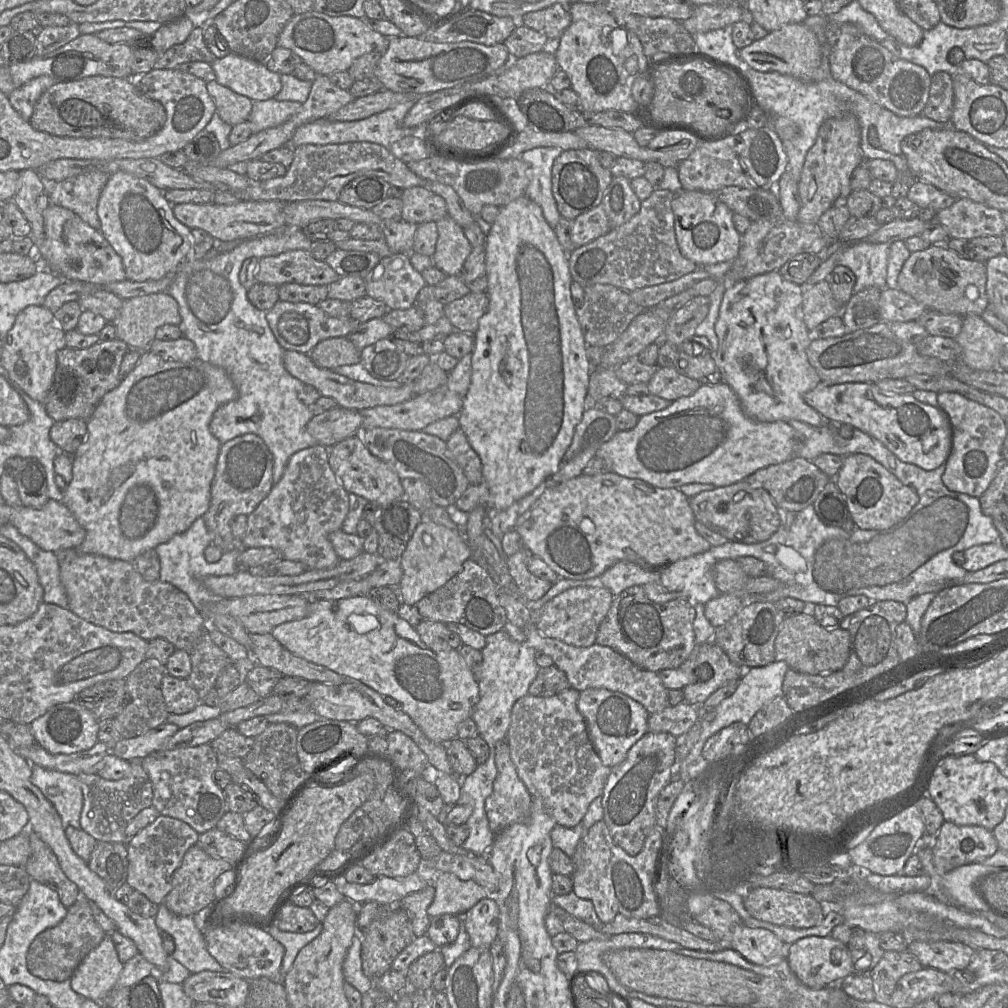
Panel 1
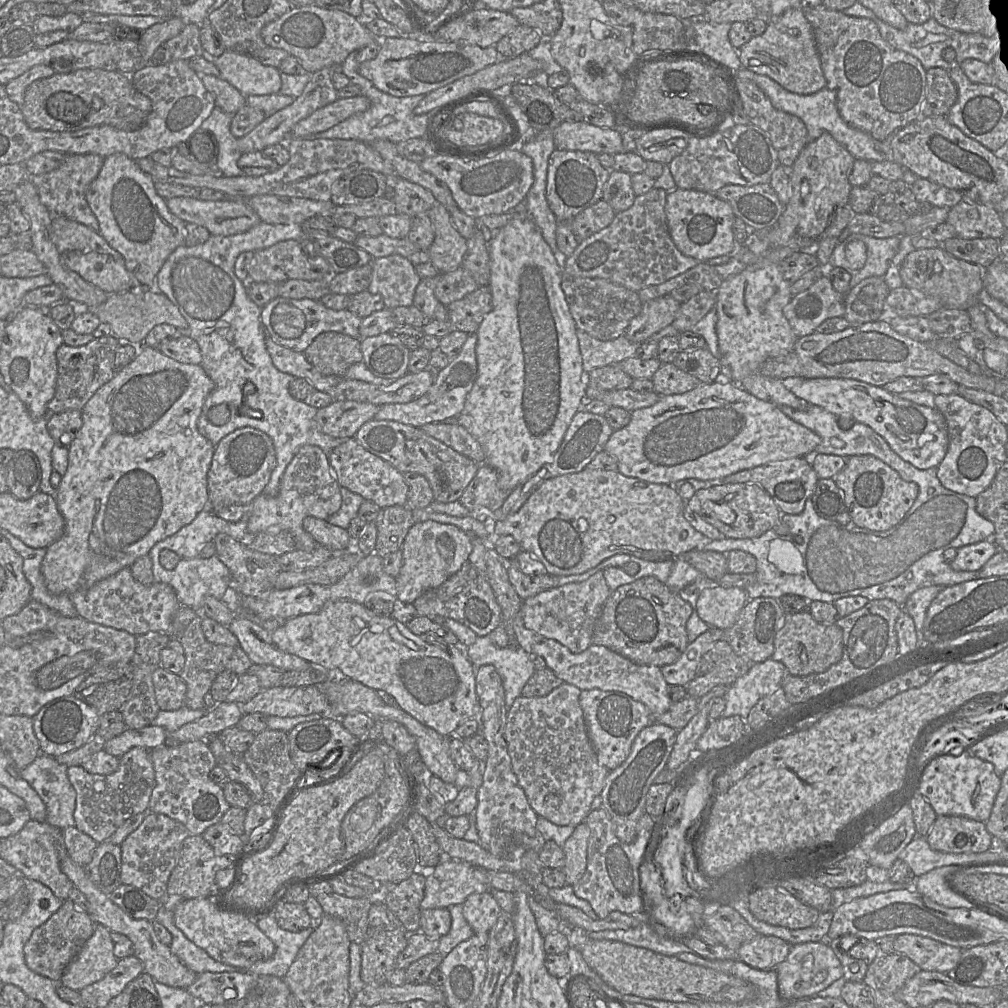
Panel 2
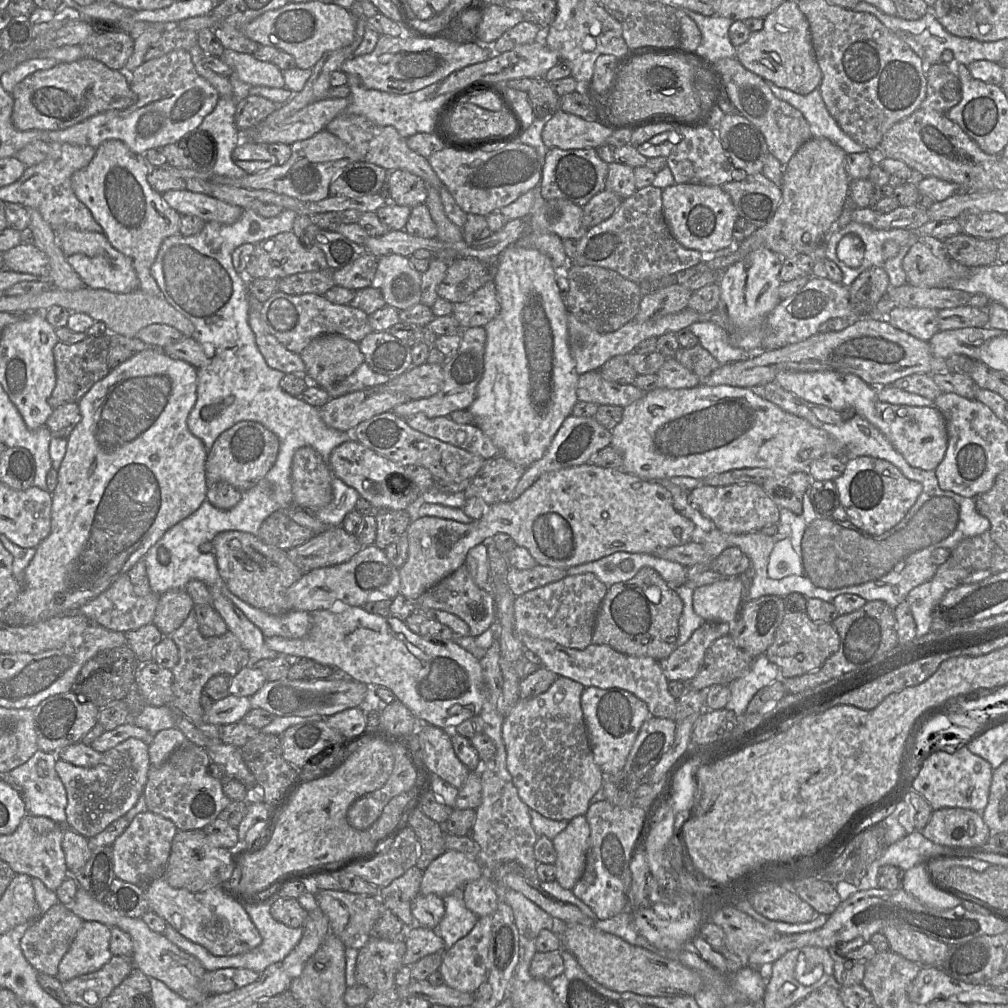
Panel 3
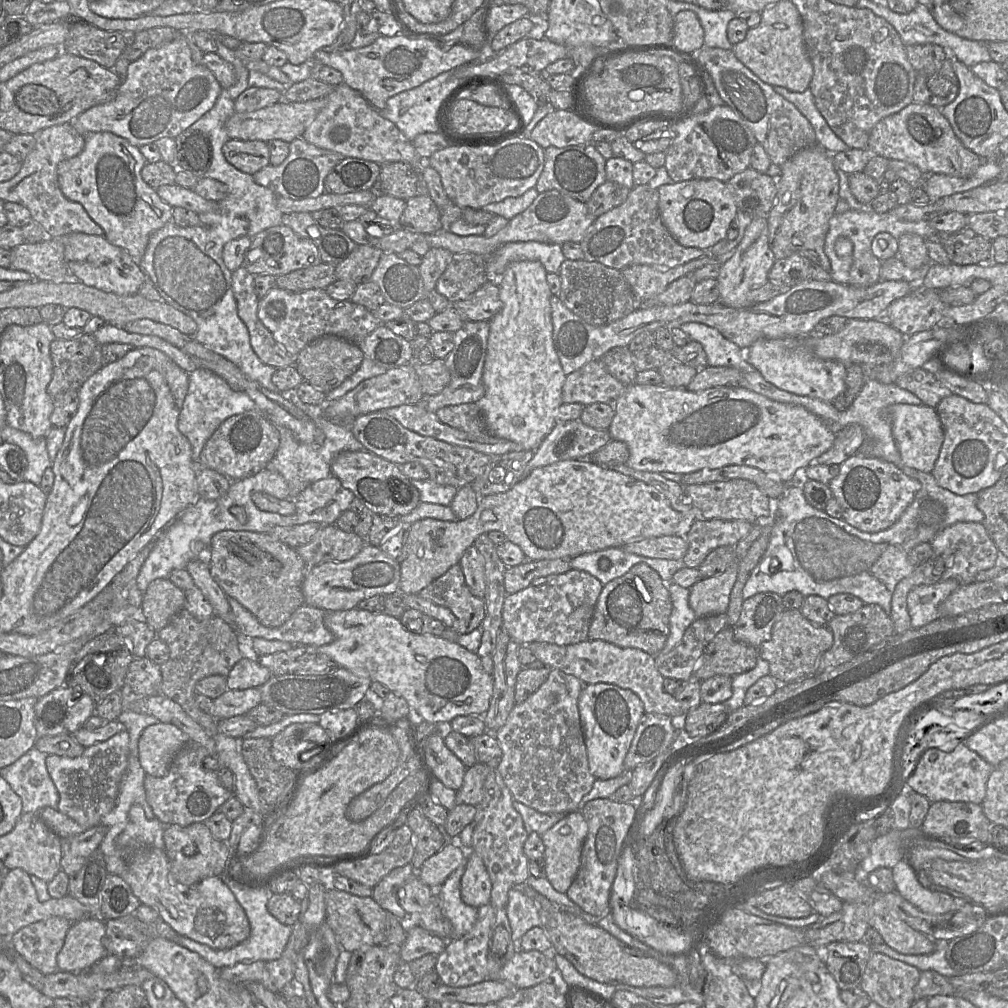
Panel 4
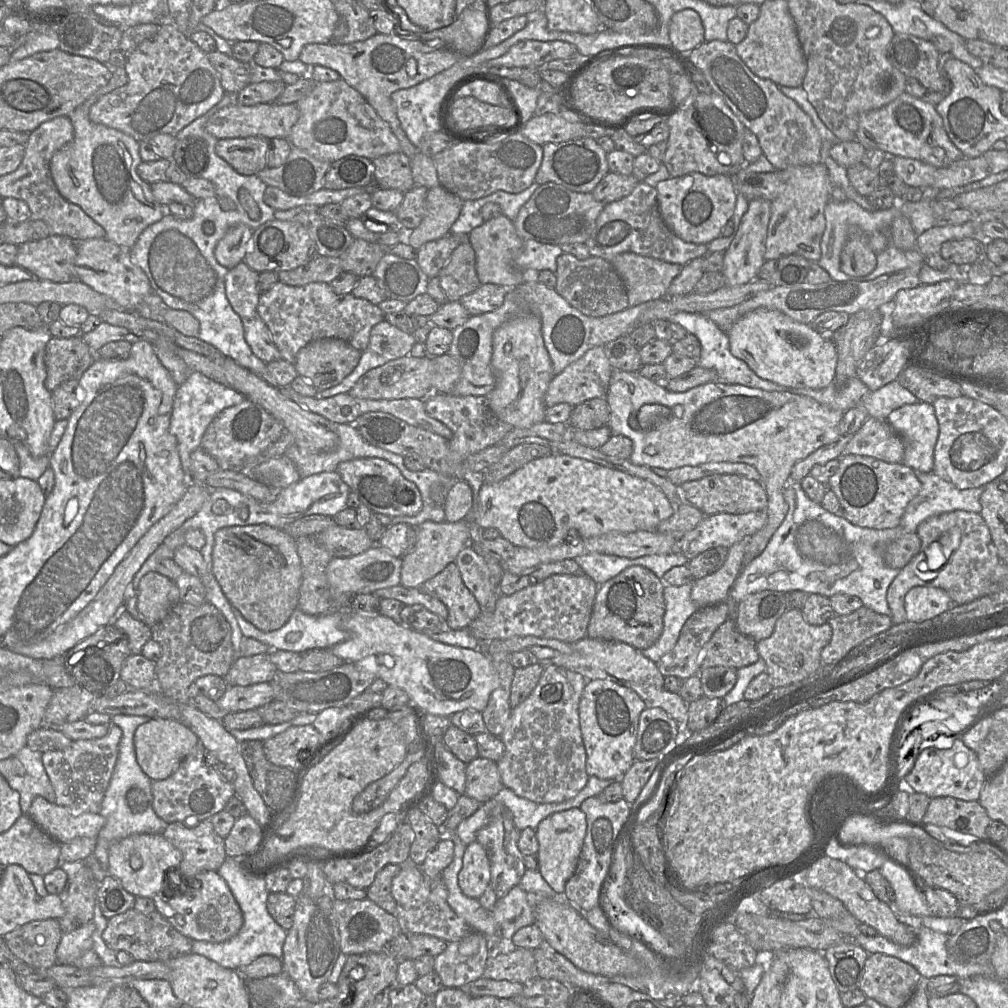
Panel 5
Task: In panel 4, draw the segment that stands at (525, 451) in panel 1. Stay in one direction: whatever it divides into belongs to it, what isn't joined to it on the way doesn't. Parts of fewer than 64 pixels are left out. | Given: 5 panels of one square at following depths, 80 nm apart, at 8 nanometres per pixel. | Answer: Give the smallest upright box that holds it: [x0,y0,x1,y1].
[476,261,566,450]

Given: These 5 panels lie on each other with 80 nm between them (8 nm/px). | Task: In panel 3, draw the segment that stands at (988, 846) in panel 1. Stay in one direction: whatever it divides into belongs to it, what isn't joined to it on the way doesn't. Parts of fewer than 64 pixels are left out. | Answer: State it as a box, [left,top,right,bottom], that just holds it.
[920,807,992,847]

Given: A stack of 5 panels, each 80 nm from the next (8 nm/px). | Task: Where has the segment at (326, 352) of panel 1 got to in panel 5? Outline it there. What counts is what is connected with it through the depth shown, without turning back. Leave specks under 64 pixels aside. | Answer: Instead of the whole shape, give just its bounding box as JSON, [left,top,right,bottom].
[295,338,362,392]

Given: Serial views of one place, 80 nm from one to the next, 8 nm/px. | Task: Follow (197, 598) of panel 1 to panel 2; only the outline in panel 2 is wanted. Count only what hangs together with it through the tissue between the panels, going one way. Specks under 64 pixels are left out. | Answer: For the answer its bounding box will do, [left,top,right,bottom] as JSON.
[148,505,251,613]

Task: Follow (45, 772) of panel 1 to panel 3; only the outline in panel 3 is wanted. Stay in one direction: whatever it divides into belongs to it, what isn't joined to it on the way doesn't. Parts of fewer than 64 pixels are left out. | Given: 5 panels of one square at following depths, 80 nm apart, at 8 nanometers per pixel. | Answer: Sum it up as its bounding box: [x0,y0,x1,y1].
[9,749,68,827]

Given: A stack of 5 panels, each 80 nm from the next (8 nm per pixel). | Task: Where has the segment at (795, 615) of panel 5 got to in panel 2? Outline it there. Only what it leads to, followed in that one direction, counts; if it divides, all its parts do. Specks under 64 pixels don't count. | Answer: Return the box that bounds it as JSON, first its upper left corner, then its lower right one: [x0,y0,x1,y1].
[774,611,843,676]

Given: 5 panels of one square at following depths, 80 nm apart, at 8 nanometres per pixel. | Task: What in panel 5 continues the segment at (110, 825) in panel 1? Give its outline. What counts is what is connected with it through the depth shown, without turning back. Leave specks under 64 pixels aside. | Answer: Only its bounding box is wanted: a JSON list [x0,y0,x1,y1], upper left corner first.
[42,723,122,814]

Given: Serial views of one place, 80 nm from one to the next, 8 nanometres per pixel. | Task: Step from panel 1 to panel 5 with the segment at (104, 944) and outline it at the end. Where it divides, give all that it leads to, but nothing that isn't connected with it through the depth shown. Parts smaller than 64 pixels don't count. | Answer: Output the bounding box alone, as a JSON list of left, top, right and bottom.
[56,921,95,965]

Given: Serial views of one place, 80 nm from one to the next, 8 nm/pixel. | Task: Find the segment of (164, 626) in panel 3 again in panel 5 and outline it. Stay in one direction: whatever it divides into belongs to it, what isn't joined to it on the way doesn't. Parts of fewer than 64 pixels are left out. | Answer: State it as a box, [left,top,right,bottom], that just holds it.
[135,571,181,628]

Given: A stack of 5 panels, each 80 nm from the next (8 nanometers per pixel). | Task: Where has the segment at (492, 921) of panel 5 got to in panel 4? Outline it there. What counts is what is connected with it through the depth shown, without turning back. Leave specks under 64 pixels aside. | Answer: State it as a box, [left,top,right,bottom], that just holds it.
[436,866,544,943]

